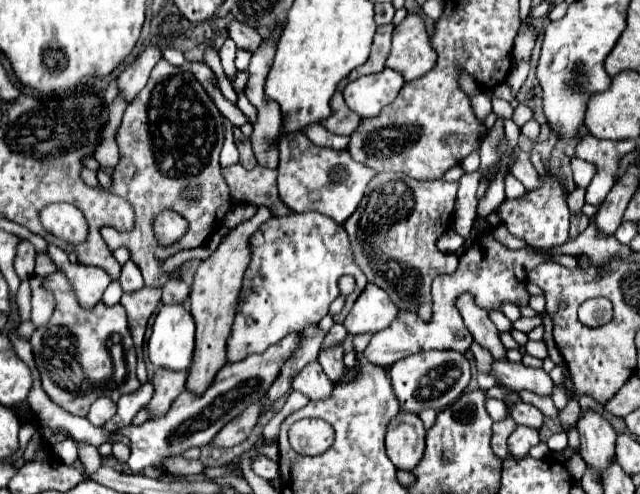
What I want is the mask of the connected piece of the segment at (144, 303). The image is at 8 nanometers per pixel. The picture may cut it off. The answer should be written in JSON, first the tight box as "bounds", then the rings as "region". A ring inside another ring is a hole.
{"bounds":[121,287,161,383],"region":[[[145,287],[143,291],[137,291],[137,293],[125,293],[121,297],[121,305],[127,309],[129,331],[133,335],[135,349],[137,349],[137,379],[141,383],[147,383],[147,371],[145,371],[141,347],[143,347],[147,321],[155,313],[155,309],[161,305],[161,291]]]}

